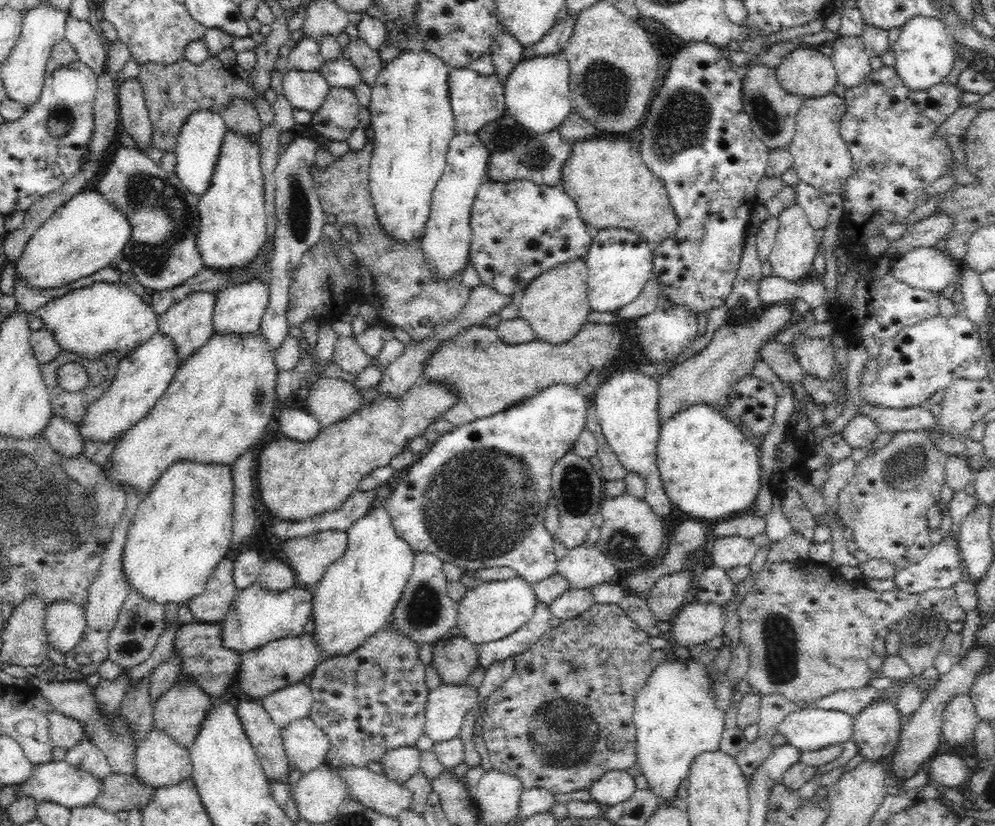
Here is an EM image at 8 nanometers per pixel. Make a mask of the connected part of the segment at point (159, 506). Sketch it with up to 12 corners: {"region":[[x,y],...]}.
{"region":[[174,462],[145,494],[130,588],[184,605],[226,558],[228,464]]}

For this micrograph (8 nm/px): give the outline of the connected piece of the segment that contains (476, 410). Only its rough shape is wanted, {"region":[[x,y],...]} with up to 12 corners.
{"region":[[586,322],[564,344],[512,346],[485,324],[426,358],[457,427],[554,384],[580,385],[622,348]]}

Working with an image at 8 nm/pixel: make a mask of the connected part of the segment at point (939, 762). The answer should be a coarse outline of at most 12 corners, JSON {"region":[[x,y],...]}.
{"region":[[961,755],[932,758],[928,772],[936,786],[954,788],[973,769]]}

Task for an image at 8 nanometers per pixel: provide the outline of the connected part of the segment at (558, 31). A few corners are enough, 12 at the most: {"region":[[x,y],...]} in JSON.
{"region":[[576,16],[550,27],[538,42],[524,46],[522,61],[562,52]]}

